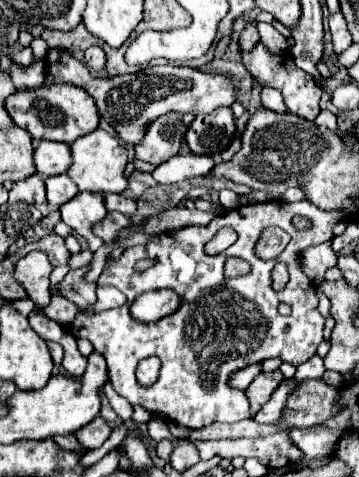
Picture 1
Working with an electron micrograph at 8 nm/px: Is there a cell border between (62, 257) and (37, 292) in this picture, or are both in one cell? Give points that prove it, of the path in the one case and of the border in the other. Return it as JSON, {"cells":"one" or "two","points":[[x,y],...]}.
{"cells":"two","points":[[24,253],[28,253],[31,251],[41,251],[41,253],[46,254],[48,260],[52,263],[53,267]]}

